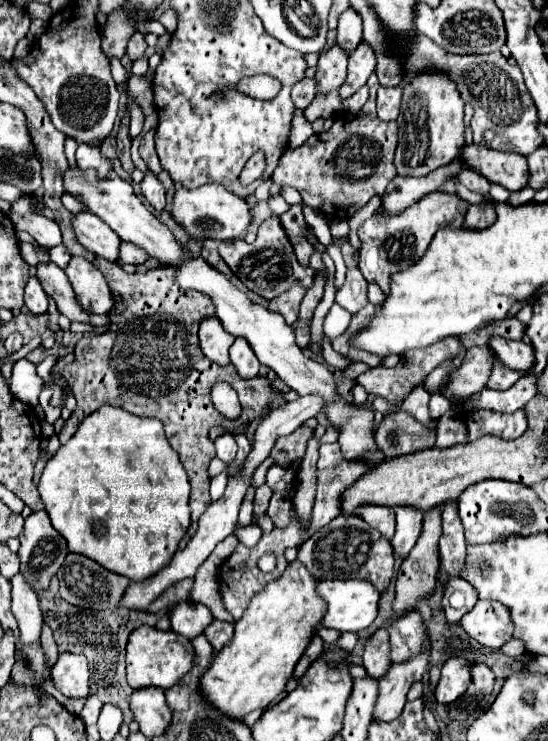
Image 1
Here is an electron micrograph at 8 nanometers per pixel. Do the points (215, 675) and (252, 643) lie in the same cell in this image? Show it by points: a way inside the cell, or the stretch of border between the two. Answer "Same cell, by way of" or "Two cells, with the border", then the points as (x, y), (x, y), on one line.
Same cell, by way of (237, 661)

